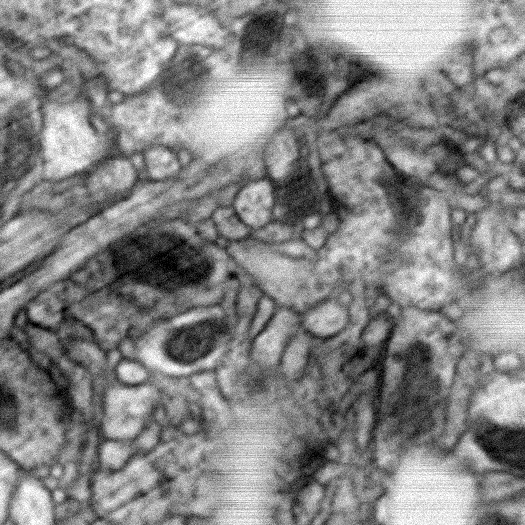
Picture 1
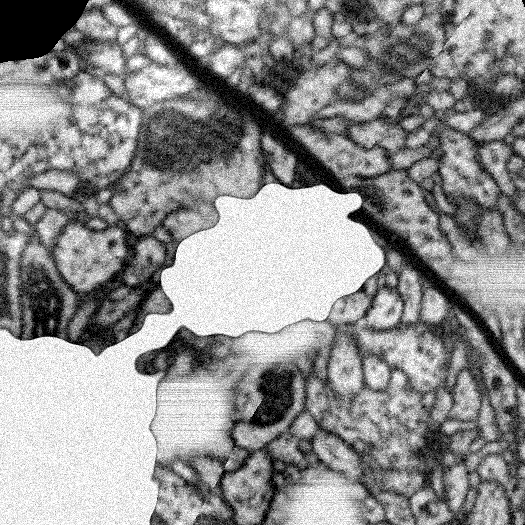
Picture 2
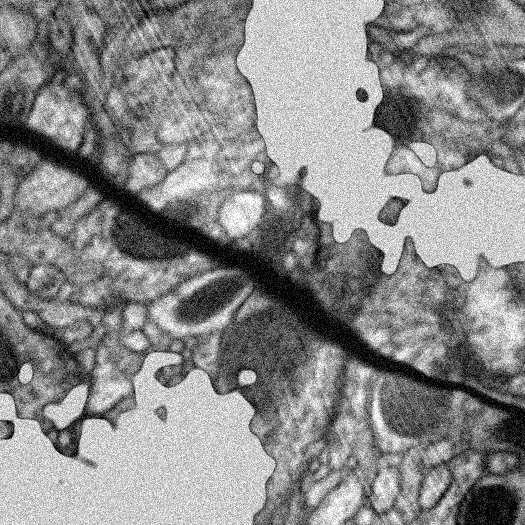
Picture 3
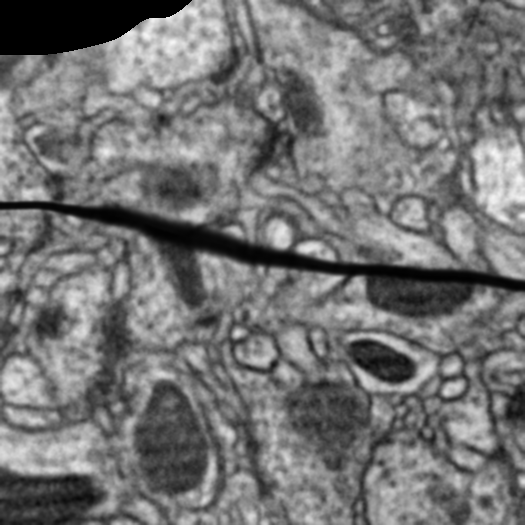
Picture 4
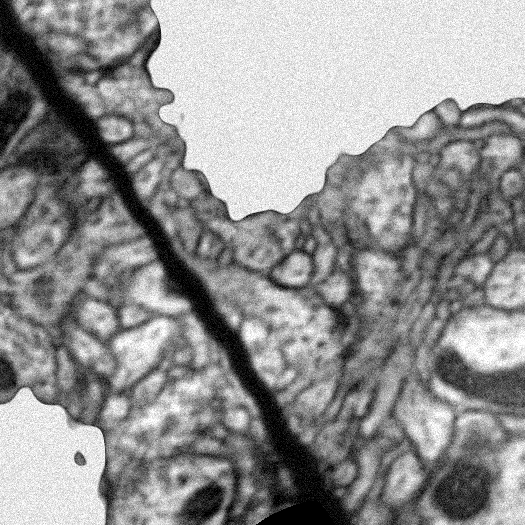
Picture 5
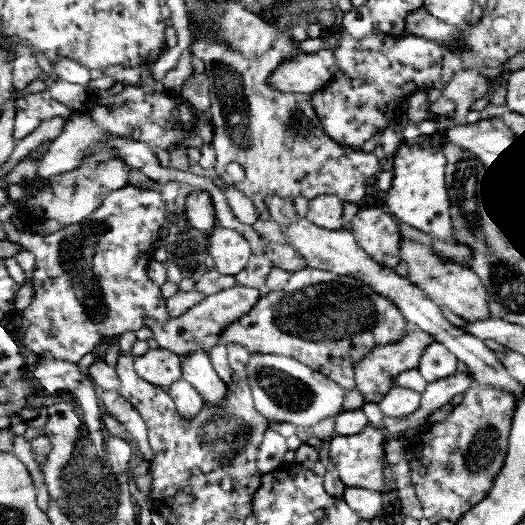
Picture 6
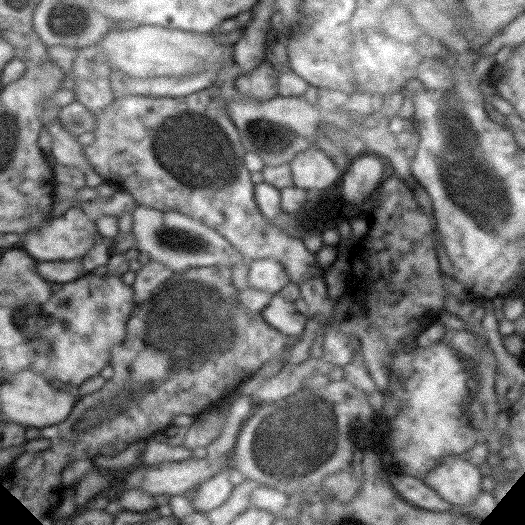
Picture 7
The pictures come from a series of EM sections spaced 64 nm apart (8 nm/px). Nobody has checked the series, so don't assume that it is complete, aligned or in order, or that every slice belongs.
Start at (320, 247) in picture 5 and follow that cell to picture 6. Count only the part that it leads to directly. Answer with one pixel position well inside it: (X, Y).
(205, 475)

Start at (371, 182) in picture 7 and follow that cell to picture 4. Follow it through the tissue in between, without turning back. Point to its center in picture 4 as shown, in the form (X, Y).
(279, 234)

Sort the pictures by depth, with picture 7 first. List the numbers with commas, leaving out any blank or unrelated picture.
7, 3, 4, 6, 1, 2, 5

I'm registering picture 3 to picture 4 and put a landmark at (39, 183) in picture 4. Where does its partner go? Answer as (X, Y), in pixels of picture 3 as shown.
(523, 127)

